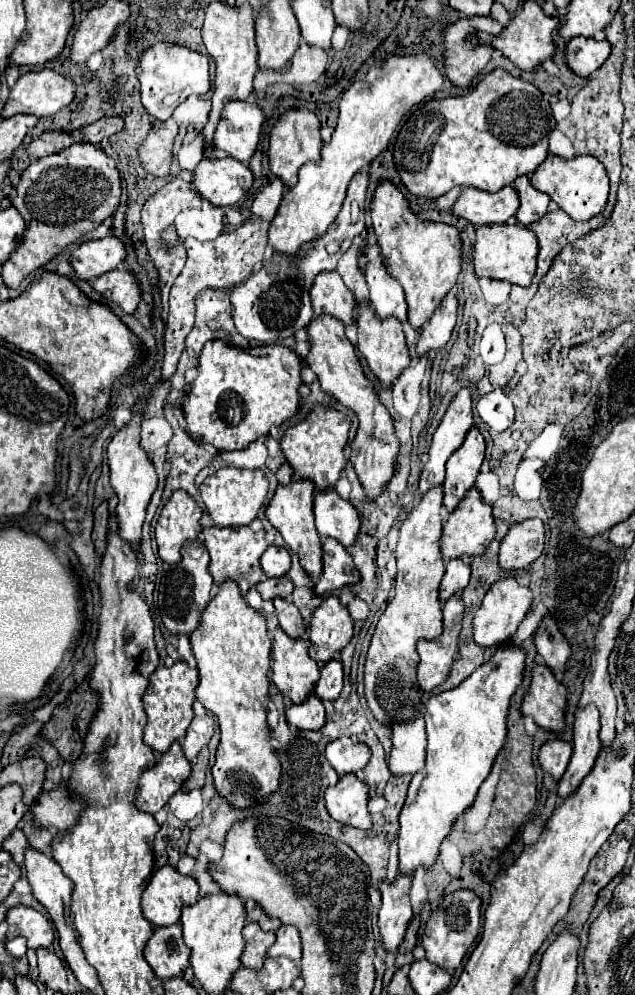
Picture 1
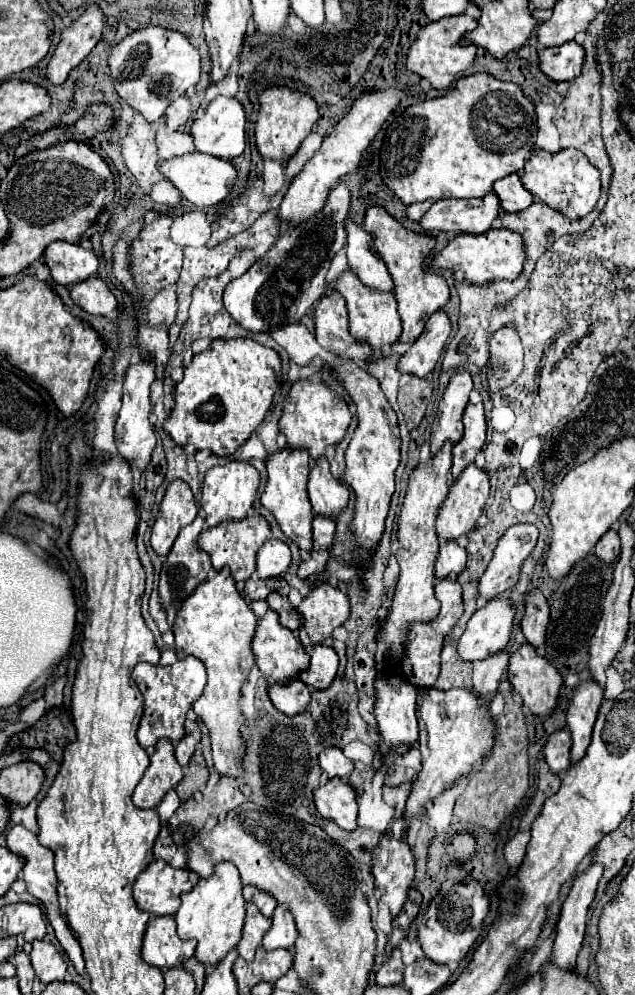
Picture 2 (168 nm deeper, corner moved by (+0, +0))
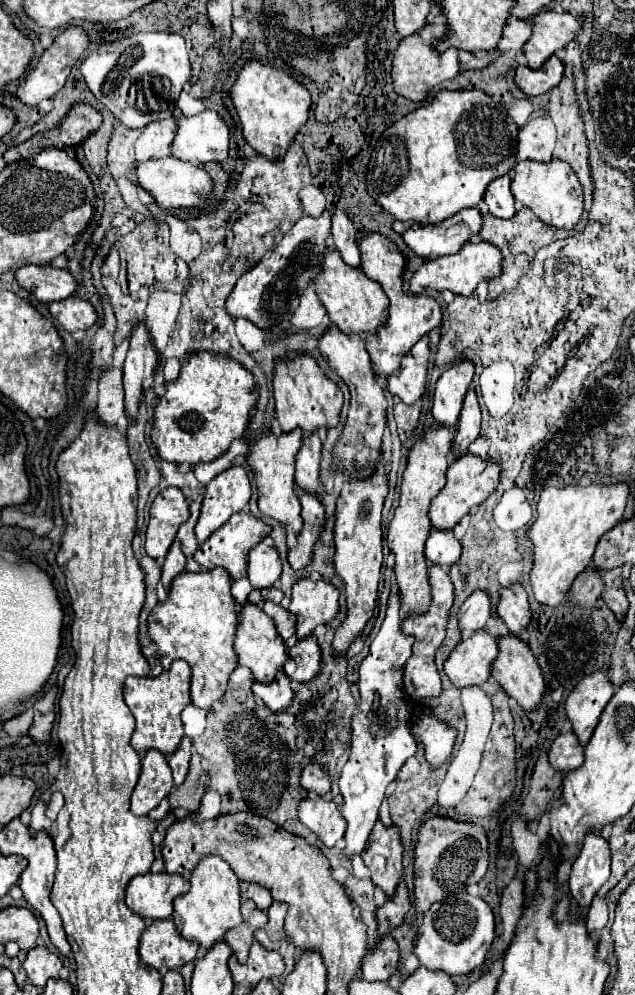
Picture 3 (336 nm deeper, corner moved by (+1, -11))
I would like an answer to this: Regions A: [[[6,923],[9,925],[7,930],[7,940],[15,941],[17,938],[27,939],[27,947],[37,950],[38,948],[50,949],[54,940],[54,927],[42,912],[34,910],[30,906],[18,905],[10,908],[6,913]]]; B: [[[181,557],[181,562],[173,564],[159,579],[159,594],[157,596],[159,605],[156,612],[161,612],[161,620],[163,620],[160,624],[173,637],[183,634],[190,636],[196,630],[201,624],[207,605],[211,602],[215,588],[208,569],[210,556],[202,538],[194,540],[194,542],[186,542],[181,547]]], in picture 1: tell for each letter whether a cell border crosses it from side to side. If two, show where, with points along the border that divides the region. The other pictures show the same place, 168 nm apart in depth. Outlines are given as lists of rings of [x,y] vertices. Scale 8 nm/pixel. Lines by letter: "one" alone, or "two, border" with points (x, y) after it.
A: one
B: one

